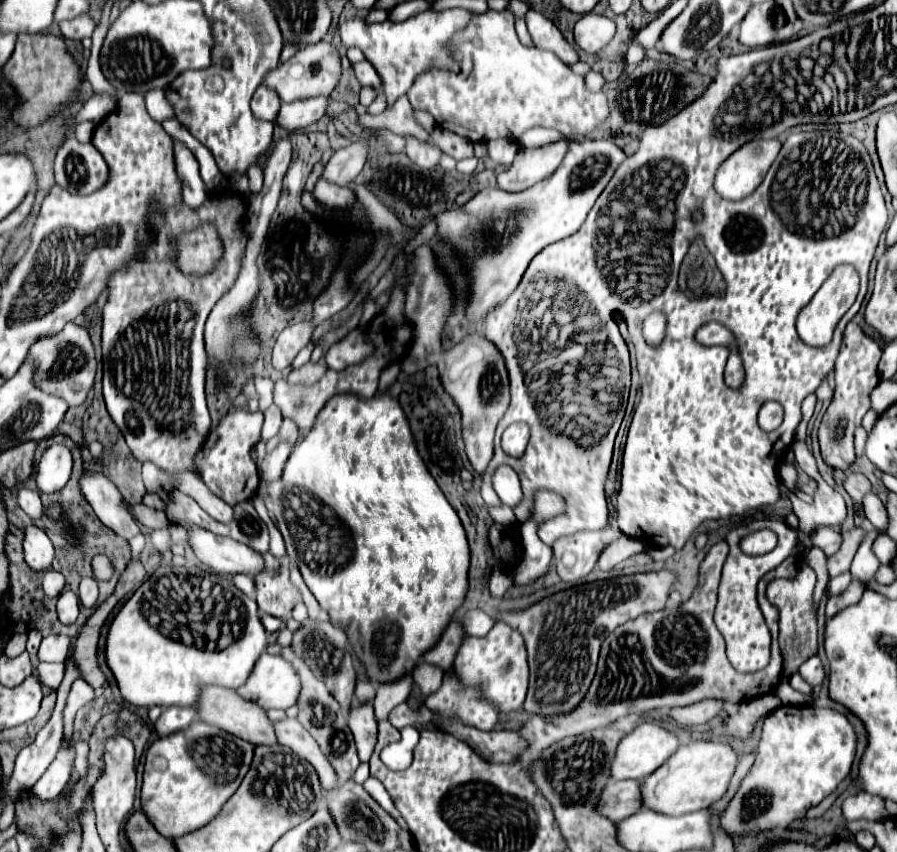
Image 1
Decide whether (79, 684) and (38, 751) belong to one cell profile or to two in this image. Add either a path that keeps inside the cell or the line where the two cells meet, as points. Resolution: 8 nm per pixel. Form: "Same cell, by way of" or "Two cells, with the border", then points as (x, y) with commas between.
Two cells, with the border (63, 746), (62, 741), (64, 740), (64, 709), (66, 708), (67, 698), (70, 694), (72, 683), (74, 683), (74, 681), (77, 678), (81, 678)

